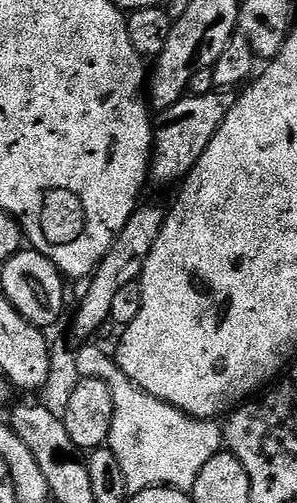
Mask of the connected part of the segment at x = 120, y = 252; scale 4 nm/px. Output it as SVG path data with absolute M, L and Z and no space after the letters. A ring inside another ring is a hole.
M138 205L136 212L123 224L123 232L115 236L111 248L103 256L103 260L88 279L89 287L77 306L77 315L73 318L73 334L77 340L89 340L96 330L101 330L111 319L111 302L115 295L127 284L138 281L143 272L143 264L147 264L147 256L151 256L151 248L155 248L155 240L159 240L159 232L165 223L166 207Z

